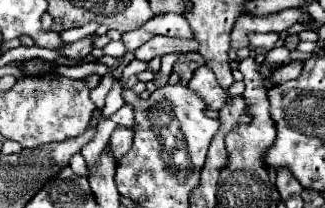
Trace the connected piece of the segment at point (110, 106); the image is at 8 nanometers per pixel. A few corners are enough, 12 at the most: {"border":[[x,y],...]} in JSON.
{"border":[[115,80],[105,98],[101,120],[109,120],[121,108],[121,86]]}

